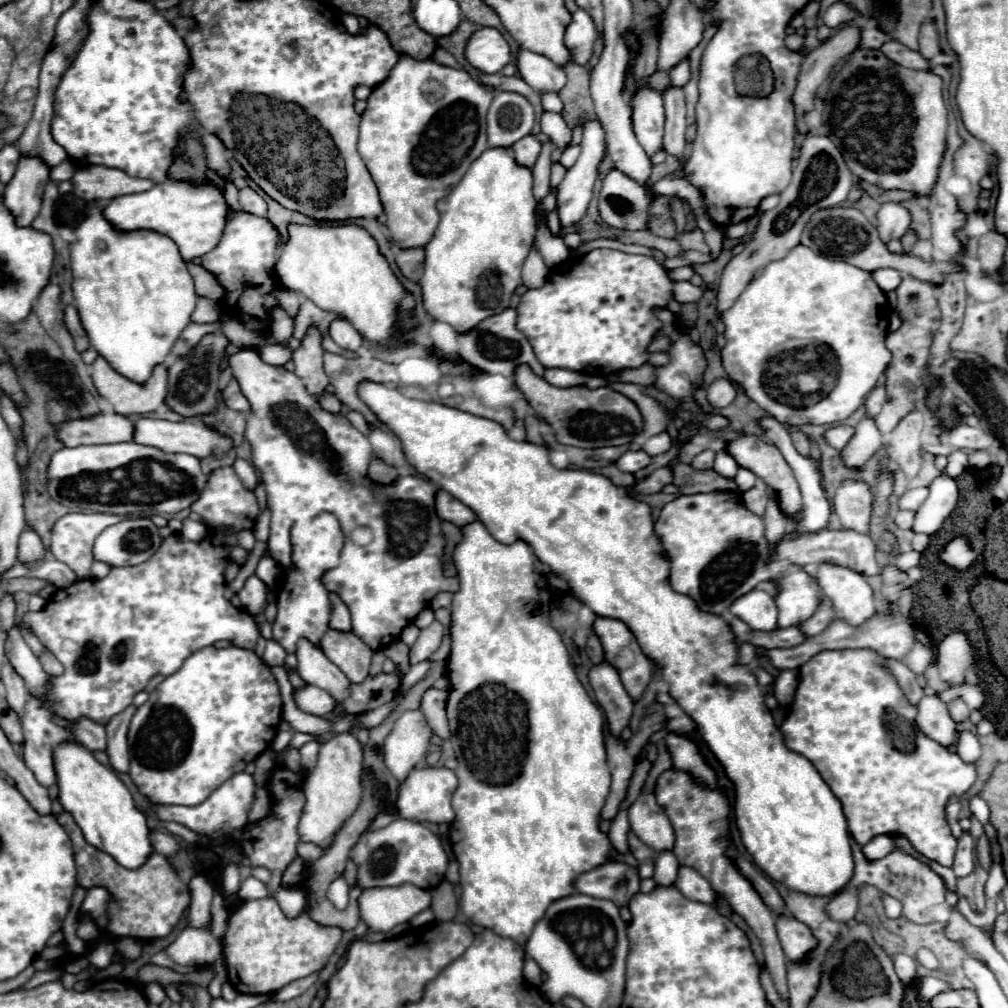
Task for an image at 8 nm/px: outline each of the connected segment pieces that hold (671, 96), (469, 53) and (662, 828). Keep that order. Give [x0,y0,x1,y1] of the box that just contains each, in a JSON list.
[[662,86,686,170],[464,28,510,74],[628,746,674,852]]

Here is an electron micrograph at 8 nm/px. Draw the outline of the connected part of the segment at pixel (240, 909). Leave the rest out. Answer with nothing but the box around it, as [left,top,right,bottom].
[222,900,340,994]

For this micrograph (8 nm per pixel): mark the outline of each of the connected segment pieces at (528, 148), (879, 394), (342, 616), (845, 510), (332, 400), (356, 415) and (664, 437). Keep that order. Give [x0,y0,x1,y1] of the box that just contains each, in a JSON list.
[[512,134,540,168],[864,386,886,418],[330,594,350,632],[834,480,872,532],[318,392,340,412],[346,410,370,434],[642,432,672,456]]

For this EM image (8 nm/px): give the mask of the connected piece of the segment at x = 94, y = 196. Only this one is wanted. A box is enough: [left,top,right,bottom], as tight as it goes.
[72,168,156,200]

